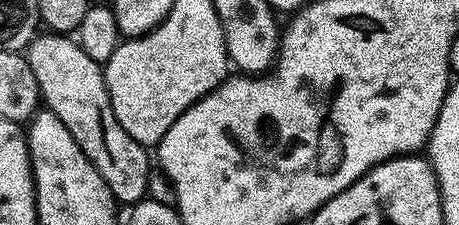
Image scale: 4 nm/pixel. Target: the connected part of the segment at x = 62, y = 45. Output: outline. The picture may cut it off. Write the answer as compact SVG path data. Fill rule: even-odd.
M61 33L37 35L27 45L24 55L36 77L45 107L68 127L68 132L76 139L88 162L96 166L100 178L104 178L108 190L112 190L115 201L122 206L133 206L139 200L147 199L152 156L146 153L149 152L147 145L136 142L136 138L132 138L128 130L117 122L103 67L89 58L77 41Z

